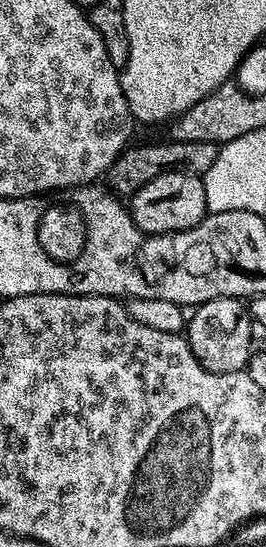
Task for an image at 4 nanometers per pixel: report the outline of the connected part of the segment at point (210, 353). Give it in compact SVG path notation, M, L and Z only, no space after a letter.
M217 298L208 300L189 315L184 330L186 343L192 348L196 360L208 372L223 374L245 370L250 363L250 318L246 315L247 303L240 298Z

